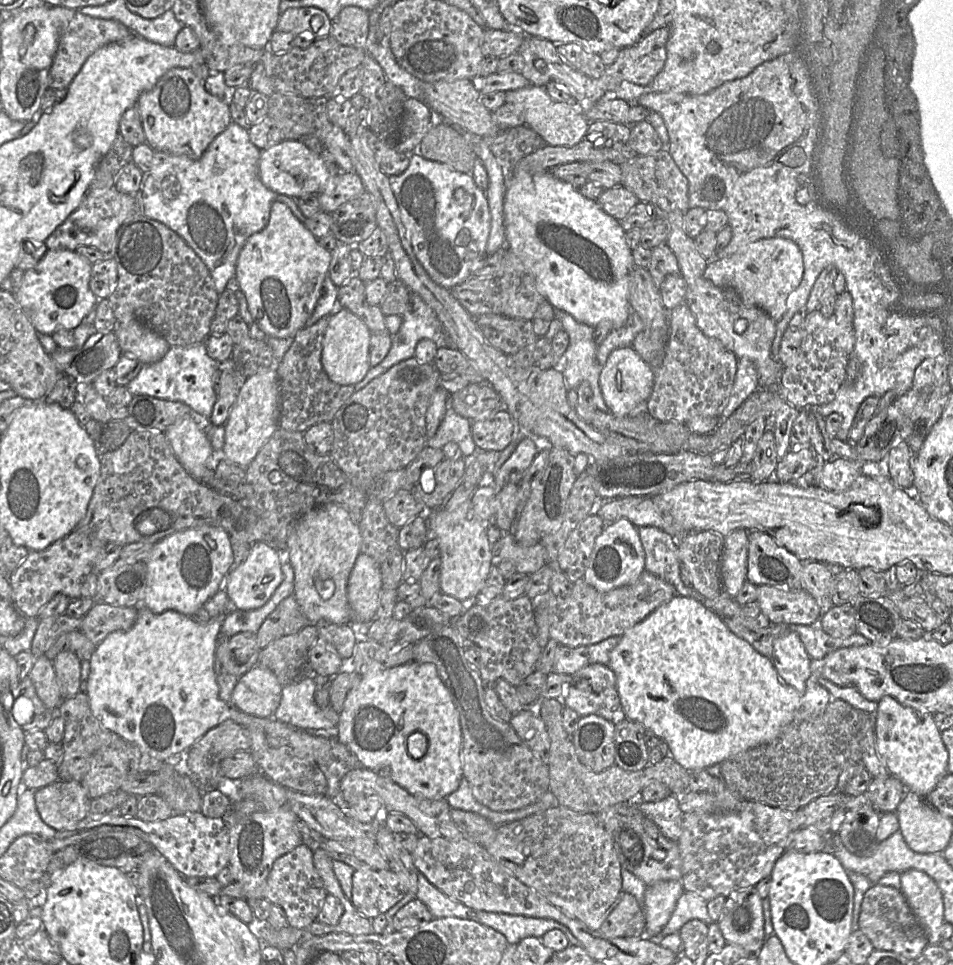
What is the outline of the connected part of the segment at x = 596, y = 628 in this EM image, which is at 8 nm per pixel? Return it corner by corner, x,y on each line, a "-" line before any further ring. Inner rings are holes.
643,570
635,582
608,592
600,592
580,579
565,598
556,597
549,589
531,600
534,600
535,607
547,609
550,617
550,638
564,646
578,647
596,644
611,636
622,636
676,595
677,591
672,584

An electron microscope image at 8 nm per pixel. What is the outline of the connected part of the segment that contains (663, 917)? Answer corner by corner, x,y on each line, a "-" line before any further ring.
680,880
659,881
647,885
643,903
644,932
640,937
660,940
660,932
669,921
684,888

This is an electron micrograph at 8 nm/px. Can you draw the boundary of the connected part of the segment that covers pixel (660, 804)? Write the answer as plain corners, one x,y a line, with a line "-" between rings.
671,795
660,801
638,802
641,813
652,820
661,832
673,841
677,841
682,833
683,811
679,807
676,796

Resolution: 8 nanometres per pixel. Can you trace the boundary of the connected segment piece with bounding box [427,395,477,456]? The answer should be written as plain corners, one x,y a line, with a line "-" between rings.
451,395
447,401
445,416
435,435
428,439
427,446
442,449
450,441
458,444
464,456
471,455
477,448
472,436
472,422
455,412

